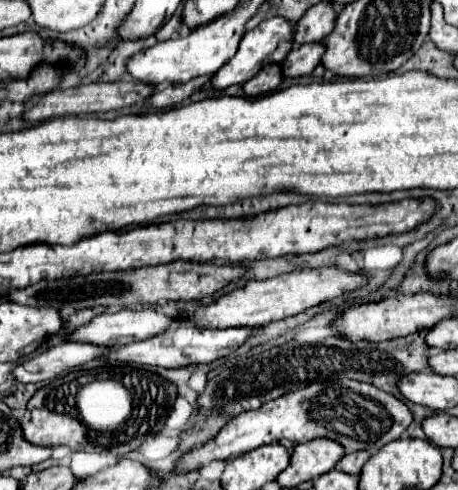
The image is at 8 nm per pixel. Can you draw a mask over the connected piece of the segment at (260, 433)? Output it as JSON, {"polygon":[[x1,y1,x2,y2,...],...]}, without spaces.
{"polygon":[[333,379,333,381,313,383,305,389,273,399,261,405,259,409,241,413,239,417,229,421,213,441,197,449,191,449,183,457,179,471,185,473,203,467,215,459,227,461,233,455,247,453,251,449,257,449,259,445,277,443,279,439,305,443,317,437,327,437,341,443,347,453,361,449,375,453,383,445,403,437,411,421,413,413,403,401,399,401,389,393,383,393,381,389,375,389,371,383,361,383,353,379]]}

